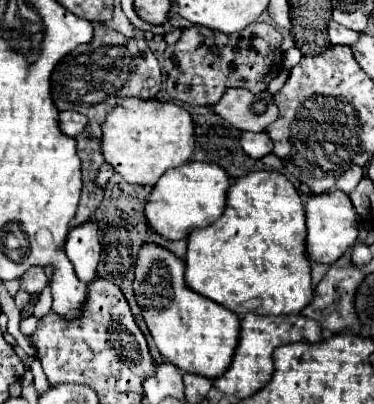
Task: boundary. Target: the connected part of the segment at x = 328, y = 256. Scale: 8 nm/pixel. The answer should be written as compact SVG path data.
M328 192L328 194L316 194L310 196L306 202L306 256L310 262L320 264L334 264L350 246L358 240L358 222L356 222L356 210L350 202L350 198L344 192Z

